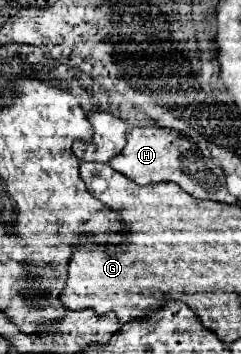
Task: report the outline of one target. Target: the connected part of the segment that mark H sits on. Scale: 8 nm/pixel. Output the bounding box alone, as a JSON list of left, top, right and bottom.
[109,127,225,203]

